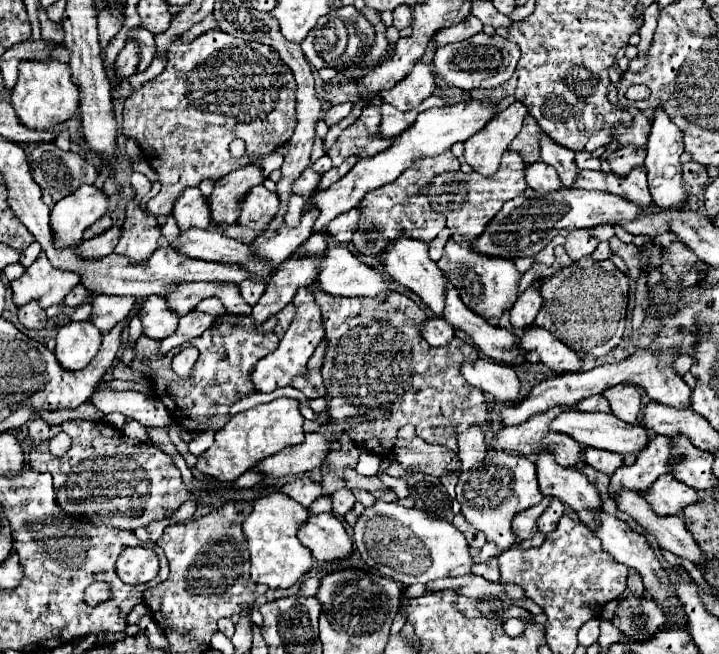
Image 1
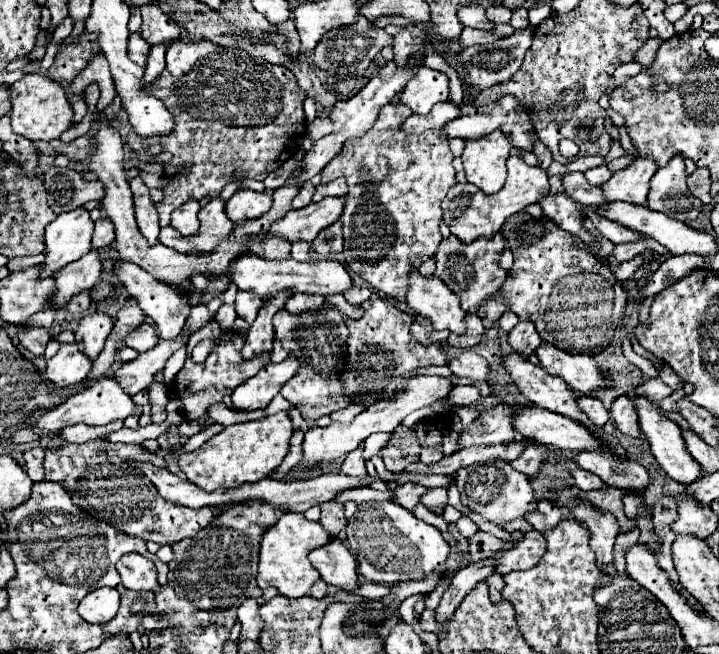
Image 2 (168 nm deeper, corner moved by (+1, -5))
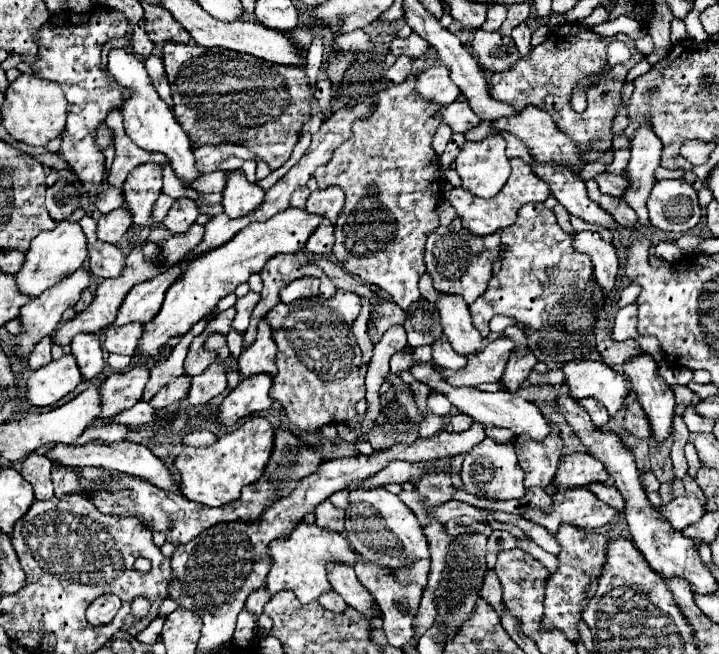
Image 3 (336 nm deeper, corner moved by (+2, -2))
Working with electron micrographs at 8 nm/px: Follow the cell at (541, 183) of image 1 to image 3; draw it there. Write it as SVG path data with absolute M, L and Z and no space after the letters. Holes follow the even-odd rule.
M576 232L572 240L578 252L584 252L592 258L596 282L600 284L604 296L608 296L616 288L616 272L618 272L618 258L614 246L610 242L604 242L596 232Z

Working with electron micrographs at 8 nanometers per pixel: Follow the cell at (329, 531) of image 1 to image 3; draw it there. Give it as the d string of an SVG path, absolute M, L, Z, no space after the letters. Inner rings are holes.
M330 564L328 580L330 580L334 592L338 592L346 600L346 604L352 606L354 610L358 610L362 616L366 616L366 618L380 616L380 612L376 608L376 602L366 592L366 588L362 588L362 584L358 582L356 572L354 572L352 566Z

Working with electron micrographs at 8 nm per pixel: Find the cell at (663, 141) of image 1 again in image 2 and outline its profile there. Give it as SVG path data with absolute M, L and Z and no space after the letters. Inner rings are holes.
M673 155L671 161L665 167L659 167L653 175L647 207L653 211L667 213L685 223L695 219L703 203L691 195L685 177L687 173L683 155Z

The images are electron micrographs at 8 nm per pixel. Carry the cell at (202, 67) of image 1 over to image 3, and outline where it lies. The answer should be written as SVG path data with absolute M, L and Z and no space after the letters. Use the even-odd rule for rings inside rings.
M164 44L162 62L172 88L174 116L182 124L184 132L190 136L194 146L200 144L220 144L244 140L244 146L254 152L260 160L268 162L270 170L280 168L292 154L296 146L302 124L310 118L310 82L304 68L290 68L280 64L266 64L254 56L226 52L222 48L198 48L198 44Z

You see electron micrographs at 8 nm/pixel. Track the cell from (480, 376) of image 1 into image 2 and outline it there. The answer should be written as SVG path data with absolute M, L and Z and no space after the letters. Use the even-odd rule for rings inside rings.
M465 351L463 355L455 357L449 361L449 369L457 375L457 377L469 377L475 381L491 381L491 369L487 365L487 361L473 353L473 351Z

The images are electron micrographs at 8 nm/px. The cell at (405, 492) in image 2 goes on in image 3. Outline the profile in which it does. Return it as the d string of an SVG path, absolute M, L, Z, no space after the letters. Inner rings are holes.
M428 474L420 480L418 484L418 494L422 494L426 498L428 506L438 506L444 504L448 500L452 500L452 494L456 492L456 488L452 486L450 474Z

